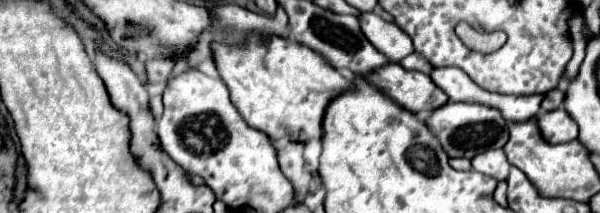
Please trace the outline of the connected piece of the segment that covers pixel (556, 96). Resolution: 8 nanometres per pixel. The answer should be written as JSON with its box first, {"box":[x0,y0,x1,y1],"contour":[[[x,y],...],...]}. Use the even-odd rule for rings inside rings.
{"box":[541,87,565,111],"contour":[[[557,87],[557,89],[553,89],[553,91],[549,91],[549,93],[545,95],[545,99],[543,99],[543,103],[541,103],[541,111],[553,111],[553,109],[561,107],[563,101],[565,101],[565,91]]]}

